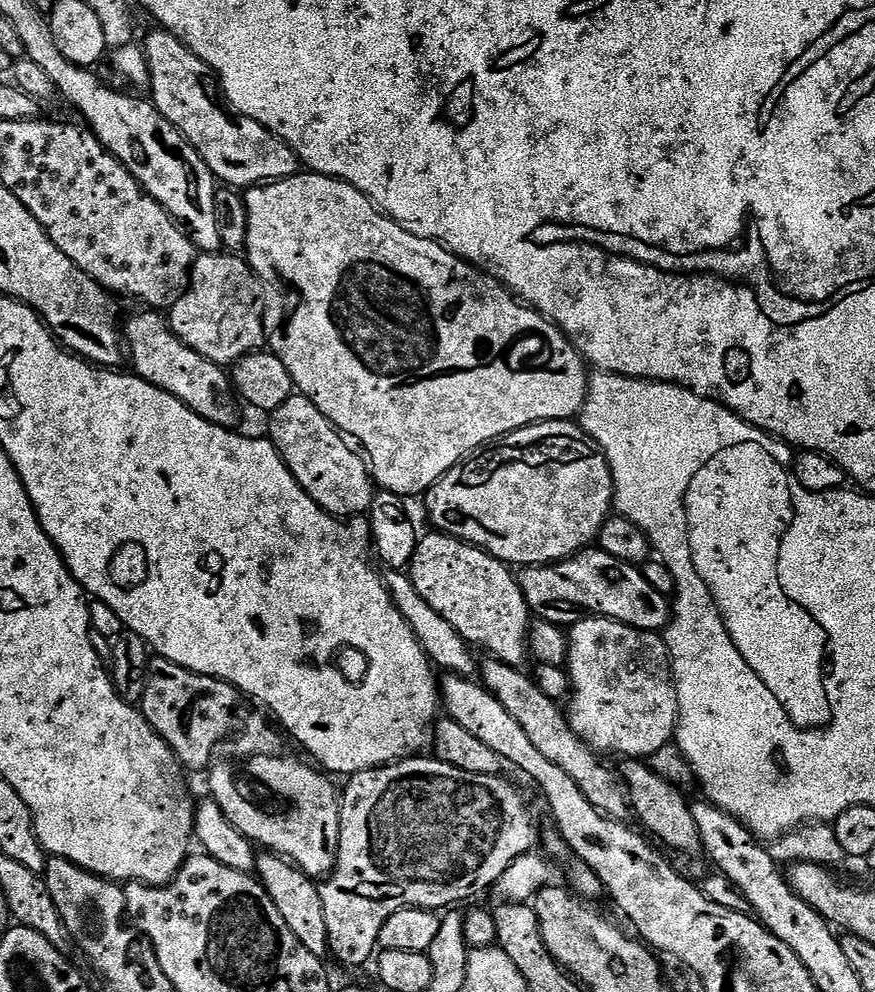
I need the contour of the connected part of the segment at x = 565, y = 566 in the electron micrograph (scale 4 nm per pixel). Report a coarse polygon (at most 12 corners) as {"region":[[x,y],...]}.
{"region":[[592,546],[518,583],[537,617],[668,627],[669,597]]}

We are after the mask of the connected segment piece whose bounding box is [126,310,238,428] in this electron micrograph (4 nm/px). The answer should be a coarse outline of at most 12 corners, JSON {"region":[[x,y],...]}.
{"region":[[144,310],[128,324],[135,375],[232,428],[230,376]]}

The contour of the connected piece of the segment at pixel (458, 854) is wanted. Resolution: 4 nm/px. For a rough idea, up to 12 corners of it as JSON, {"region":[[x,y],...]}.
{"region":[[424,754],[339,793],[328,952],[373,959],[428,884],[474,882],[496,792]]}

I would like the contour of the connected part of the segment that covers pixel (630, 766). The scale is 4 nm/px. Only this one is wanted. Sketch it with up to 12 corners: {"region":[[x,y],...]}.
{"region":[[643,759],[618,768],[639,827],[676,852],[697,851],[683,791]]}

